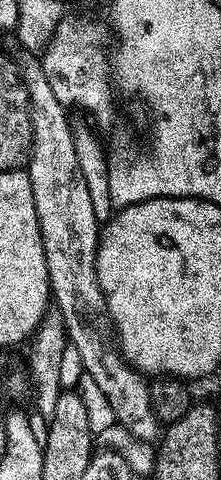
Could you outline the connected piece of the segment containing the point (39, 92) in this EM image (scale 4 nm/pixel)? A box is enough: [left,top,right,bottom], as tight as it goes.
[21,56,161,443]

